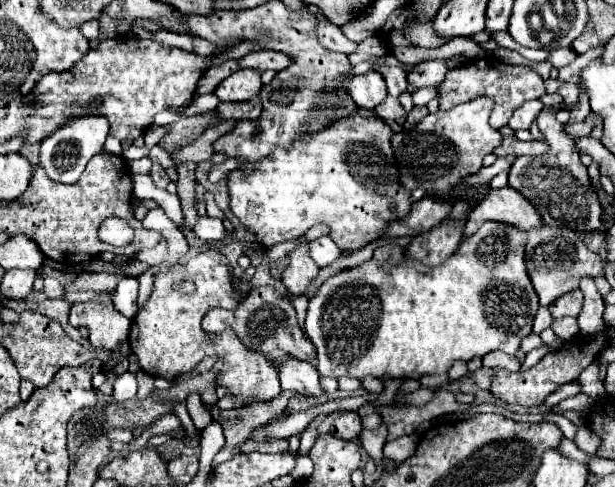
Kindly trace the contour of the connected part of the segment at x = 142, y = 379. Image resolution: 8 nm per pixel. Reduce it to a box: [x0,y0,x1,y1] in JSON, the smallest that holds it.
[135,370,155,400]

